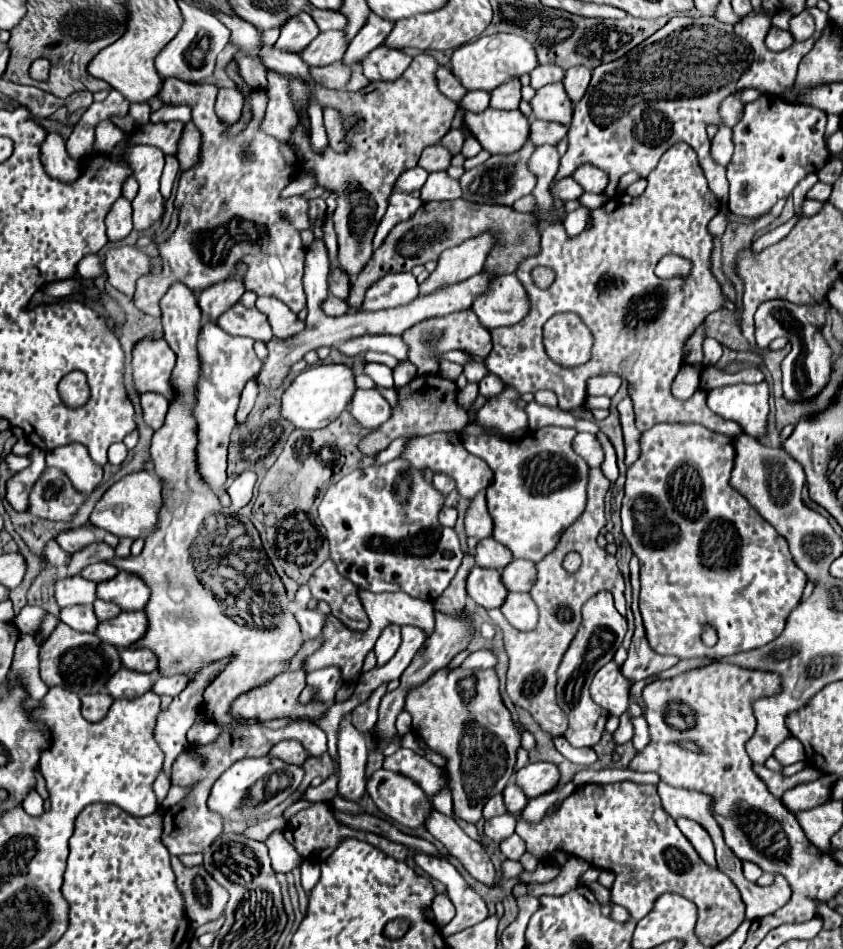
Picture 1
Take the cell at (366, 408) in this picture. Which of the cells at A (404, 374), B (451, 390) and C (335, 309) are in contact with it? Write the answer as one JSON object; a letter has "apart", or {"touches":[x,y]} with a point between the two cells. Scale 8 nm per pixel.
{"A":"apart","B":{"touches":[385,422]},"C":"apart"}

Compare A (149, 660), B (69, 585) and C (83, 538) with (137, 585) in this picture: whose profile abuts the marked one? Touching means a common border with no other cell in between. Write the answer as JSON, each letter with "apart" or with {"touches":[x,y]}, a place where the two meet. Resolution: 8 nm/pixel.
{"A":"apart","B":{"touches":[95,591]},"C":"apart"}

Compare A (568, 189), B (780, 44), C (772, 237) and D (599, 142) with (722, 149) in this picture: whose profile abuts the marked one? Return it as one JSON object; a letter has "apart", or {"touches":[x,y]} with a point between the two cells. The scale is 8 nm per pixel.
{"A":"apart","B":"apart","C":"apart","D":{"touches":[712,157]}}

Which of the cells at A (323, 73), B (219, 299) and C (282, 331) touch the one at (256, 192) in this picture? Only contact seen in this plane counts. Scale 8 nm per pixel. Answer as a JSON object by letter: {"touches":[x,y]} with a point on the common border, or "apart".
{"A":"apart","B":{"touches":[229,276]},"C":{"touches":[280,300]}}

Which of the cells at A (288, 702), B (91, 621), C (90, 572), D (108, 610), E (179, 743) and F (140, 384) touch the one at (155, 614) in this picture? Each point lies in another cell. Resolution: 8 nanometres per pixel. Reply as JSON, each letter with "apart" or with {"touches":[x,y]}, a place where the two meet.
{"A":{"touches":[250,689]},"B":"apart","C":{"touches":[113,565]},"D":"apart","E":{"touches":[209,684]},"F":{"touches":[173,370]}}

